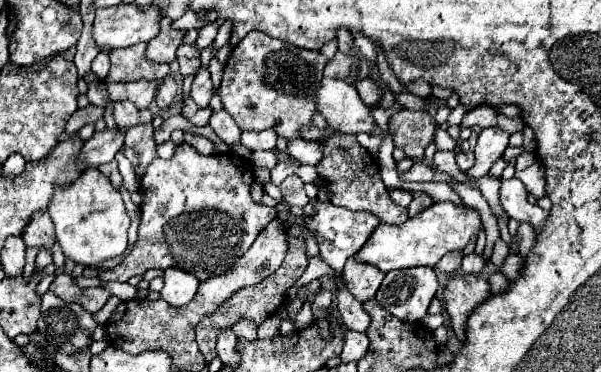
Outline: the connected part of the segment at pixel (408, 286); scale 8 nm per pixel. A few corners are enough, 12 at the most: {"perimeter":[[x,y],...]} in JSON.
{"perimeter":[[434,270],[388,272],[376,300],[398,320],[424,318]]}

